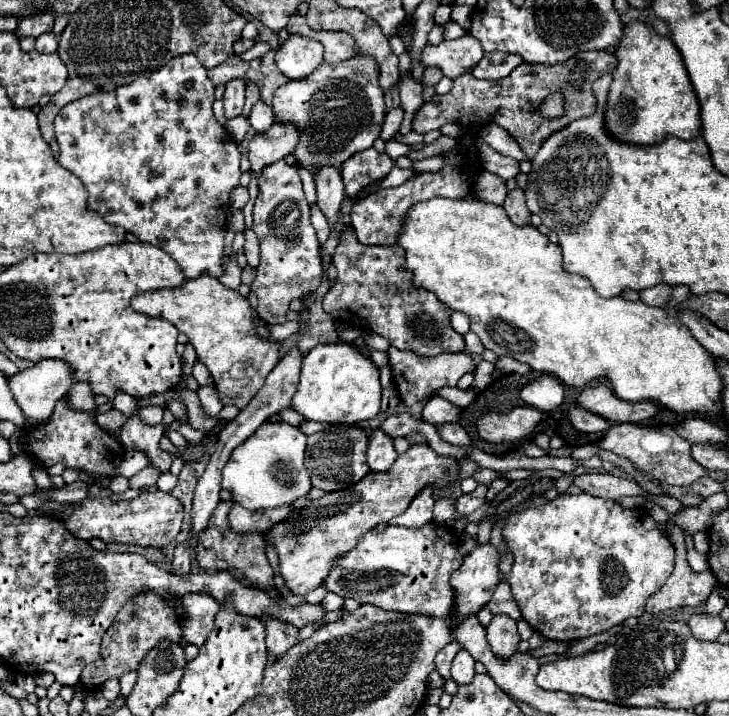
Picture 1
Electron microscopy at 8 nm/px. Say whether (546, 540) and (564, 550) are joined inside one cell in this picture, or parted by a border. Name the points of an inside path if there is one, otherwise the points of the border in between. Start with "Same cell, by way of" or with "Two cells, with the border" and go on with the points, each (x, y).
Same cell, by way of (555, 542)

